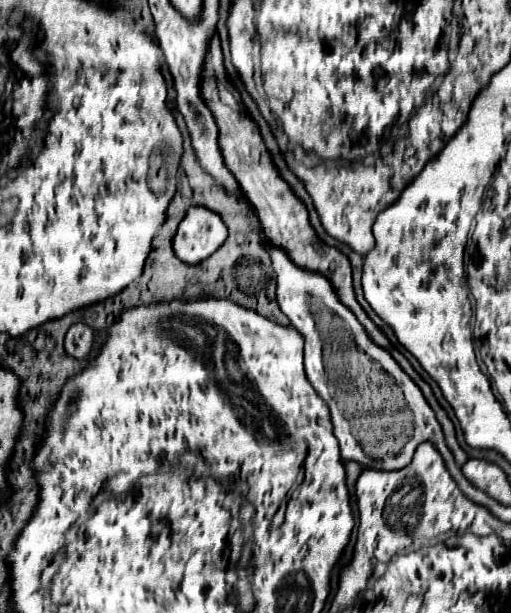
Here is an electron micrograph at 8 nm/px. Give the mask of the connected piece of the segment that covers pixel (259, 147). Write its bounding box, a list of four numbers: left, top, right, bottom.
[201,36,467,466]

